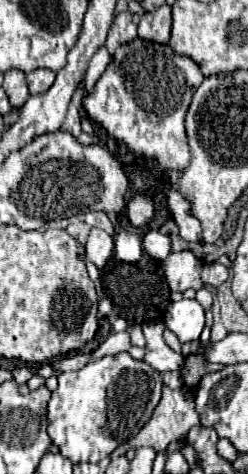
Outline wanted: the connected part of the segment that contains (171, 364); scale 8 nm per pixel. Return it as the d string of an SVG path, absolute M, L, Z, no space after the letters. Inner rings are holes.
M148 322L146 326L142 326L144 336L146 336L146 358L144 358L144 362L148 362L158 372L180 370L184 356L176 354L172 348L166 346L164 336L162 336L164 328L166 326L162 322Z

